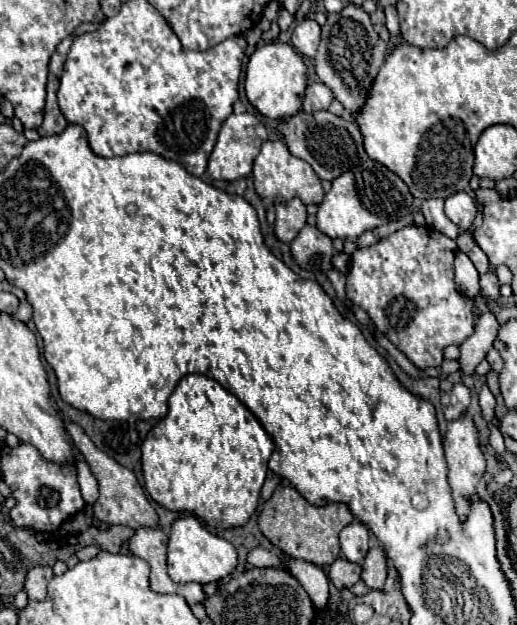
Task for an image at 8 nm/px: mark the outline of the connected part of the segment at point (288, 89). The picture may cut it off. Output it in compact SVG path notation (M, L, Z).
M271 42L259 46L245 70L245 94L247 100L267 118L279 120L279 118L289 118L301 110L303 102L303 90L307 86L307 68L301 60L301 56L293 50L289 44L281 42Z

